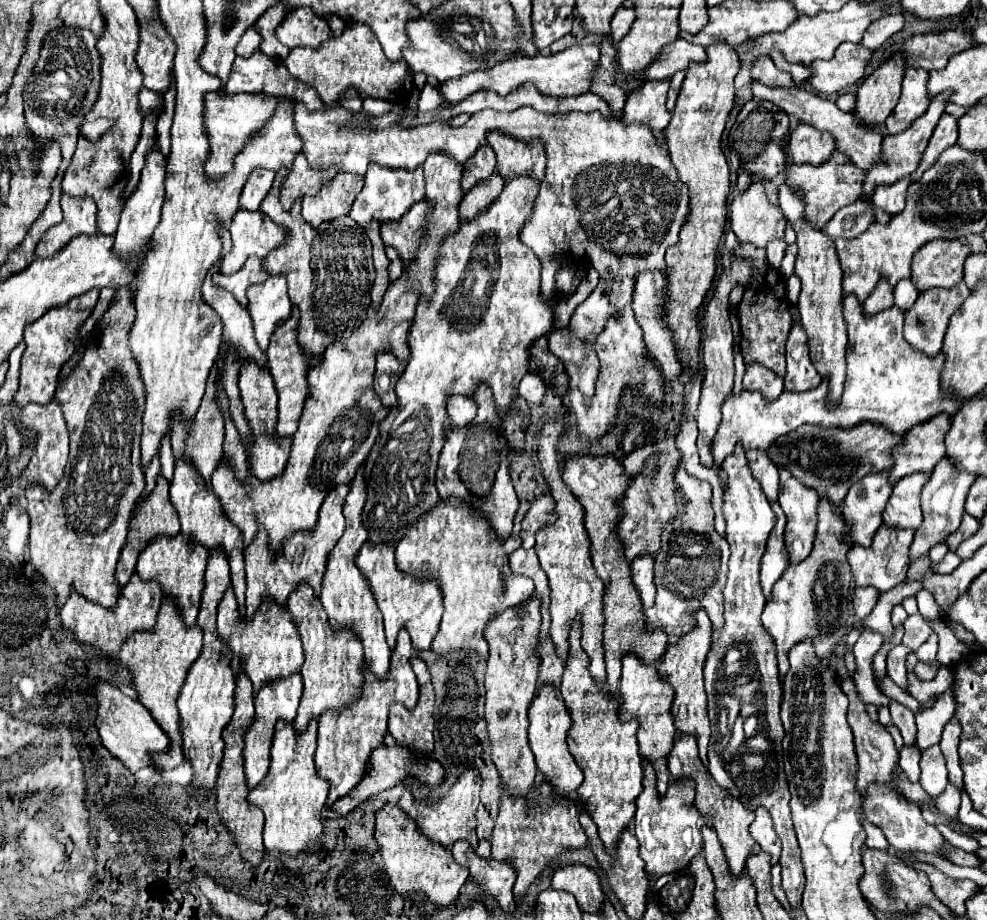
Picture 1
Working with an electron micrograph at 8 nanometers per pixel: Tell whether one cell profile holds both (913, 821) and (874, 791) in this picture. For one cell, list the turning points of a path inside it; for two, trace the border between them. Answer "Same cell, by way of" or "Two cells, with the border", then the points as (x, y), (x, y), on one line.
Same cell, by way of (913, 818)

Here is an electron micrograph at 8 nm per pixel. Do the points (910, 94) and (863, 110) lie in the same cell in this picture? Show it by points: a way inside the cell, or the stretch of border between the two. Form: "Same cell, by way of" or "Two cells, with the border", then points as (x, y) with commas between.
Two cells, with the border (884, 123), (885, 120), (891, 115), (891, 112), (893, 112), (895, 106), (897, 105), (897, 102), (899, 101), (901, 95), (903, 76), (906, 68)

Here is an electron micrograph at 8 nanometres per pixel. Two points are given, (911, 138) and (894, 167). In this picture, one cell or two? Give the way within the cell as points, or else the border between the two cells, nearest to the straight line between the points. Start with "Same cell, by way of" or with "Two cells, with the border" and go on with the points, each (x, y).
Same cell, by way of (900, 150)

